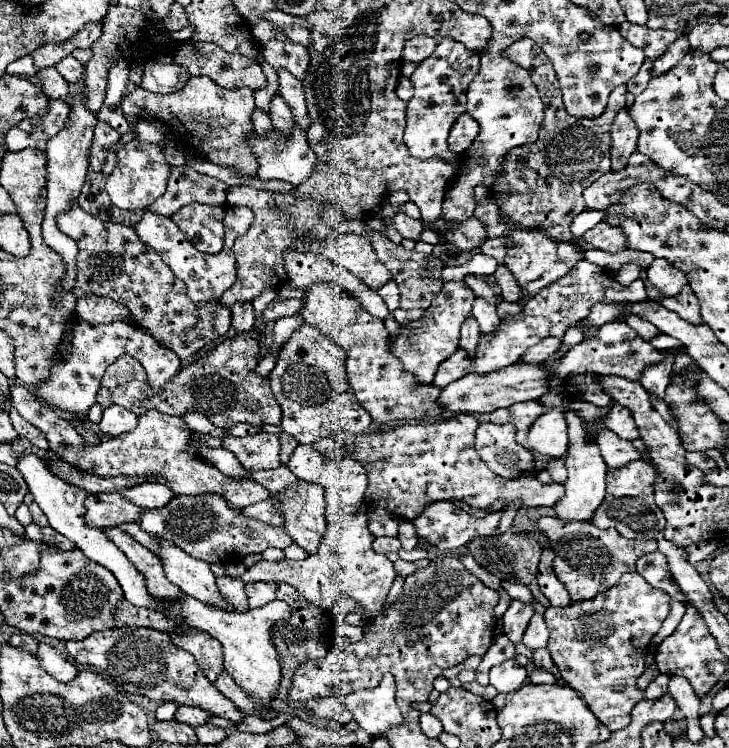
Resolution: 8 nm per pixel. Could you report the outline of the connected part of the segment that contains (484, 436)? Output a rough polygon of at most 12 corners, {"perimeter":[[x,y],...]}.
{"perimeter":[[482,422],[476,452],[506,480],[534,466],[534,454],[514,440],[512,424]]}

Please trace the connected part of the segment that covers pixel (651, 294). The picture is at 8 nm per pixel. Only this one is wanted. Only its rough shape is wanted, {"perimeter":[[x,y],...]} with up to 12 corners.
{"perimeter":[[646,282],[648,298],[658,300],[690,324],[702,324],[700,304],[690,286],[672,298]]}

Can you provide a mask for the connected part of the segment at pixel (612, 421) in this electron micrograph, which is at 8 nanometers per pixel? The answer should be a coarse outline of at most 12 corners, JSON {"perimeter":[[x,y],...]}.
{"perimeter":[[610,408],[606,428],[624,440],[638,438],[630,410]]}

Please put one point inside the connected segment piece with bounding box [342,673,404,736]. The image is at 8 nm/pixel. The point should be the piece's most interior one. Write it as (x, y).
(375, 710)

